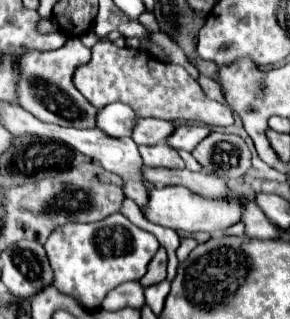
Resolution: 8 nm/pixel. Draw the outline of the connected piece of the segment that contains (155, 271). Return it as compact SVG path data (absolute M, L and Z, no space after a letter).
M160 247L158 253L154 255L154 259L150 261L148 271L146 271L146 275L140 279L140 283L142 283L144 287L150 287L150 285L156 285L156 283L164 281L164 279L166 279L166 261L168 261L168 259L166 259L166 249Z

